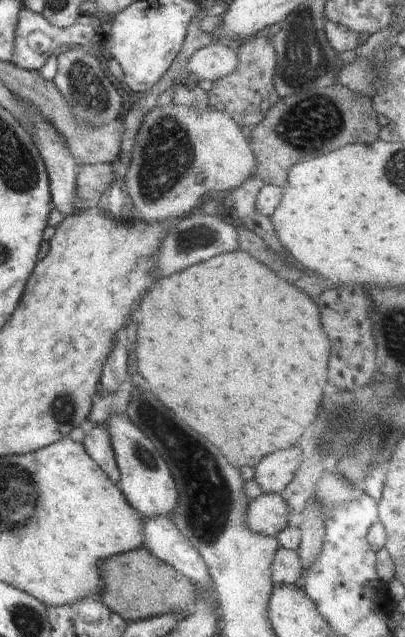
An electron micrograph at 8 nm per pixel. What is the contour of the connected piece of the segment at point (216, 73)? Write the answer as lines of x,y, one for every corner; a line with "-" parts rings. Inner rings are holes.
211,40
208,46
199,48
189,60
186,70
197,72
202,80
210,80
212,83
218,78
235,72
239,66
237,52
229,48
225,43

